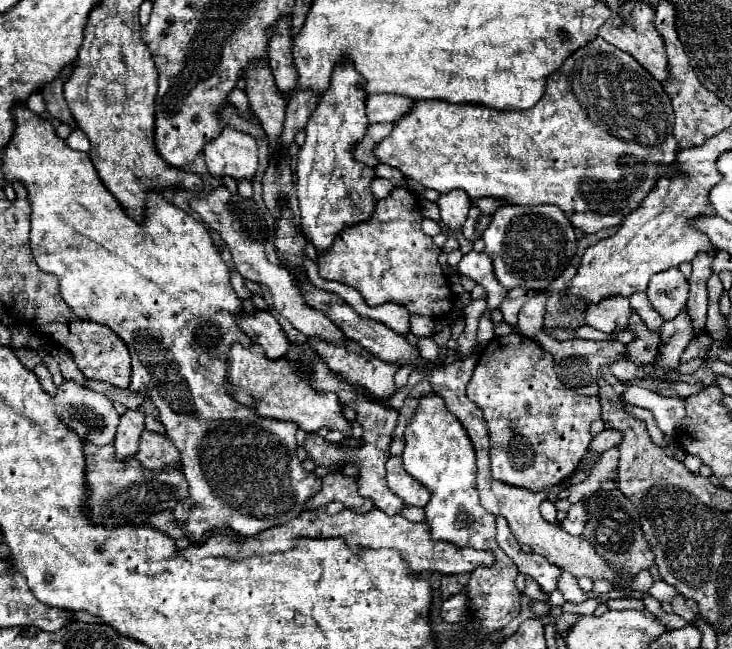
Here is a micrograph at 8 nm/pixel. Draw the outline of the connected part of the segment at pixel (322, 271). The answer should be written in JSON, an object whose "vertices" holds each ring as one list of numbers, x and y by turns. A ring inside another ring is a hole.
{"vertices":[[395,187,385,199,375,203,375,211,367,221,341,229,333,245,317,253,319,275,355,287,369,307,391,301,415,315,445,317,455,297,437,261,439,247,421,231,421,221,423,213,415,193,407,187]]}

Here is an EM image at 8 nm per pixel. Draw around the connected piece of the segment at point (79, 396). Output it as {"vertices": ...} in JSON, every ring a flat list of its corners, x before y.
{"vertices":[[65,379,57,387,57,393,55,393,55,411,63,417,63,421,67,421,67,425,73,431,77,431,81,437,85,437,85,441,91,441,95,445,113,443,117,425,119,425,119,413,113,409,113,403,105,395,101,395,89,387,83,387,83,385,75,383,73,379]]}

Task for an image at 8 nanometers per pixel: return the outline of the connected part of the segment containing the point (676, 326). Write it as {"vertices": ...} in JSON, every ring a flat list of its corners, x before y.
{"vertices":[[683,309,681,315,675,317,673,321,665,321,661,325,661,345,659,345,657,365,677,369,679,357,693,337,695,337,693,319,689,317,687,309]]}

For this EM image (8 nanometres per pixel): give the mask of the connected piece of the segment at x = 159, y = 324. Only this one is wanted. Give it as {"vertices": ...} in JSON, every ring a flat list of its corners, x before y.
{"vertices":[[17,103,11,109,11,115,15,119,15,131,11,135,11,141,7,143,5,151,3,151,3,159,1,159,1,169,5,175,5,181,11,185,15,181,23,183,27,189,27,199,31,205,31,249,33,249,33,257,39,265,39,269,55,275,59,279,61,285,61,295,65,299,65,303,73,309,73,313,83,319,83,321,95,321,101,325,107,325,109,329,113,329,129,347,131,353,131,361,133,361,133,375,131,375,131,391,147,391,149,399,155,403,157,411,159,411,159,419,165,425,167,437,175,443,175,447,179,449,181,455,181,471,189,481,189,489,191,489,191,497,187,501,179,503,179,509,175,509,175,519,179,525,183,525,187,529,187,539,189,541,199,541,209,529,215,527,231,527,235,531,239,531,241,535,257,535,265,529,271,527,279,527,289,523,291,519,295,519,301,511,305,501,315,495,315,491,319,491,321,479,315,477,313,473,305,471,301,461,295,455,295,433,297,433,297,425,291,421,277,421,277,419,265,419,265,417,257,417,253,413,251,407,245,407,241,403,237,403,231,395,229,395,229,387,225,383,227,377,227,349,239,341,241,345,249,345,251,339,237,327,235,323,235,315,241,309,241,301,235,295,231,283,229,283,229,269,223,263,217,247,211,241,209,231,203,227,203,223,195,221,189,213,185,213,183,209,175,207,173,203,167,203,159,193,149,191,147,193,147,205,145,205,145,213,143,213,143,221,135,221,127,215,127,211,121,207,121,203,113,197,113,193,103,185,103,181,99,179,91,159,87,153,83,151,73,151,57,133,55,127,43,119,41,115,37,115,35,111,29,111,23,103]]}

